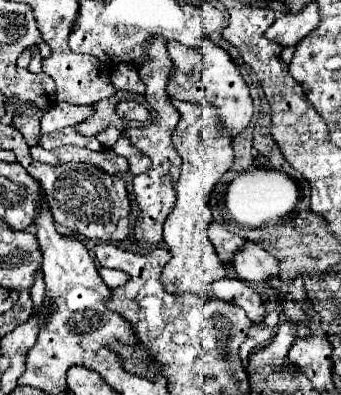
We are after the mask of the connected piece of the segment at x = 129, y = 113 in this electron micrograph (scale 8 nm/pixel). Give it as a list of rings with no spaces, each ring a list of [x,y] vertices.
[[[132,100],[120,102],[118,108],[116,108],[116,112],[124,120],[140,120],[140,122],[144,122],[148,118],[148,110],[144,106],[140,106],[138,102],[132,102]]]

